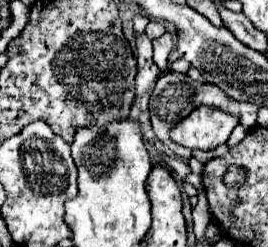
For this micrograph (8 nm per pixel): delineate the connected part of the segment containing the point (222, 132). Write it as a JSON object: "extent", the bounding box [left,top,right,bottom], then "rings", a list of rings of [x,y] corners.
{"extent":[170,105,238,151],"rings":[[[202,105],[172,127],[170,139],[176,145],[188,147],[188,149],[210,151],[226,143],[236,125],[238,125],[236,117],[224,111],[218,111],[216,107]]]}

